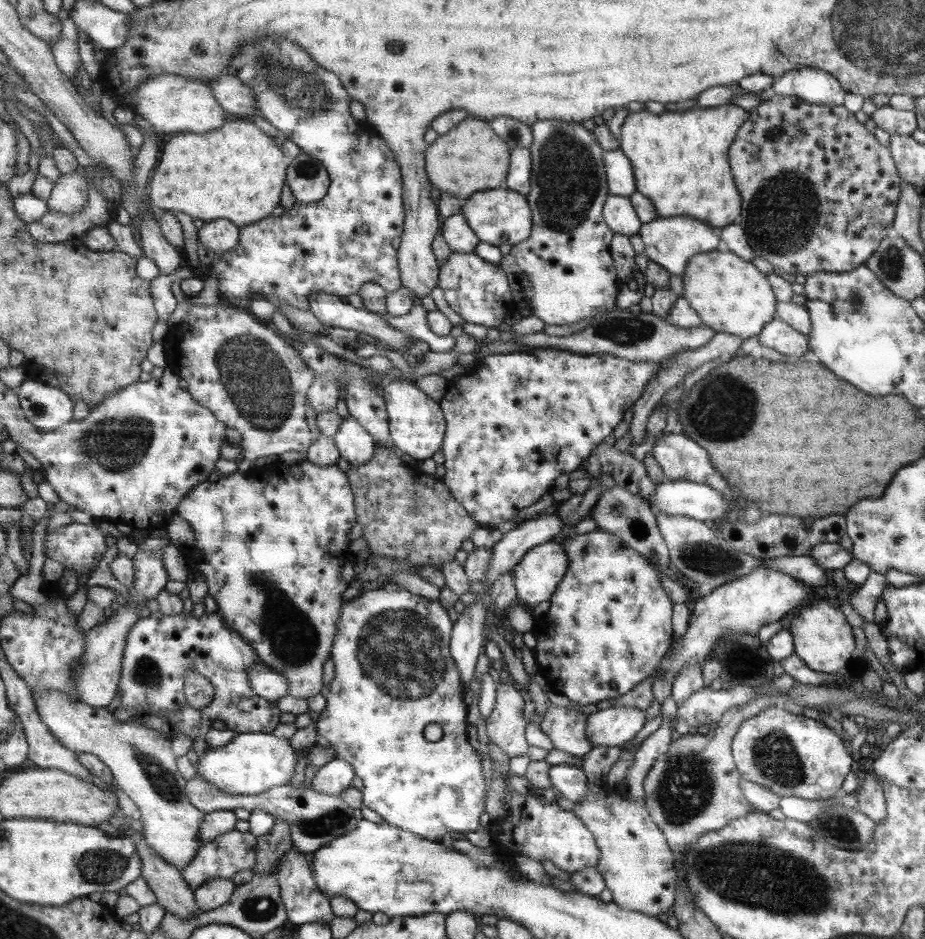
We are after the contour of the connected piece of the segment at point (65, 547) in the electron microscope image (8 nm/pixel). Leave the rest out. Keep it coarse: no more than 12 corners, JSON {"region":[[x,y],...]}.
{"region":[[98,523],[50,532],[45,556],[81,577],[108,552]]}

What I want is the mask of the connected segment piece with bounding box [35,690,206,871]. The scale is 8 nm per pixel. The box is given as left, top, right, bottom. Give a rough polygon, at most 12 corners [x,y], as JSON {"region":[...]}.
{"region":[[35,692],[68,748],[98,755],[141,836],[184,870],[206,814],[166,734],[64,692]]}

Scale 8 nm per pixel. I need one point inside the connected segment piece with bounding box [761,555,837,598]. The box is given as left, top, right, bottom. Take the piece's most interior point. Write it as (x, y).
(805, 568)

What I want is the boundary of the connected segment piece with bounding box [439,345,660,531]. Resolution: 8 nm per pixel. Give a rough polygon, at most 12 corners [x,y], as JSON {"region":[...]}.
{"region":[[538,346],[448,381],[442,480],[496,531],[660,363]]}

